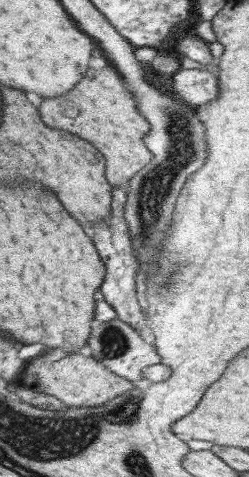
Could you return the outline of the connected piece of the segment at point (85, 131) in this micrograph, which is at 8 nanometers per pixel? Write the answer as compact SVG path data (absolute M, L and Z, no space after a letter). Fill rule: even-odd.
M90 69L72 93L66 93L56 99L44 99L38 111L42 122L48 127L70 131L101 151L106 160L105 175L108 183L113 188L126 188L127 183L153 158L153 153L143 142L150 125L140 115L136 105L137 101L124 85L124 81L120 81L114 69ZM114 79L118 79L118 83L114 83Z

